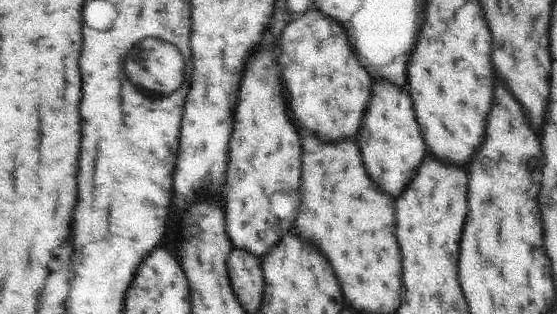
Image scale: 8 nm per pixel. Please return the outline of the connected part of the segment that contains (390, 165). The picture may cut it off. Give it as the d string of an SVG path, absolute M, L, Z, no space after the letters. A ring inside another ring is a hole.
M376 79L372 83L372 97L356 141L362 149L364 167L368 169L372 181L378 183L386 193L398 197L412 181L426 153L426 141L422 139L410 93L404 87L386 83L386 79Z

